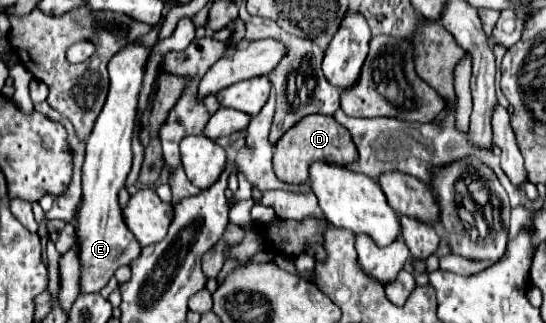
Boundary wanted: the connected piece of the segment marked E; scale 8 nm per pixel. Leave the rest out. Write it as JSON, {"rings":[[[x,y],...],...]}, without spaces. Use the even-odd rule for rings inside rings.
{"rings":[[[135,42],[123,48],[123,52],[115,54],[115,58],[109,64],[109,78],[111,78],[109,96],[87,140],[87,152],[83,162],[83,184],[81,184],[83,196],[77,216],[77,236],[79,236],[77,244],[81,266],[79,288],[83,294],[99,292],[115,274],[115,270],[135,260],[135,256],[139,256],[141,250],[141,246],[135,244],[135,238],[131,236],[131,232],[127,232],[127,226],[123,224],[117,192],[125,186],[133,162],[131,138],[135,128],[135,110],[149,52],[151,52],[149,48],[143,48],[139,42]]]}

